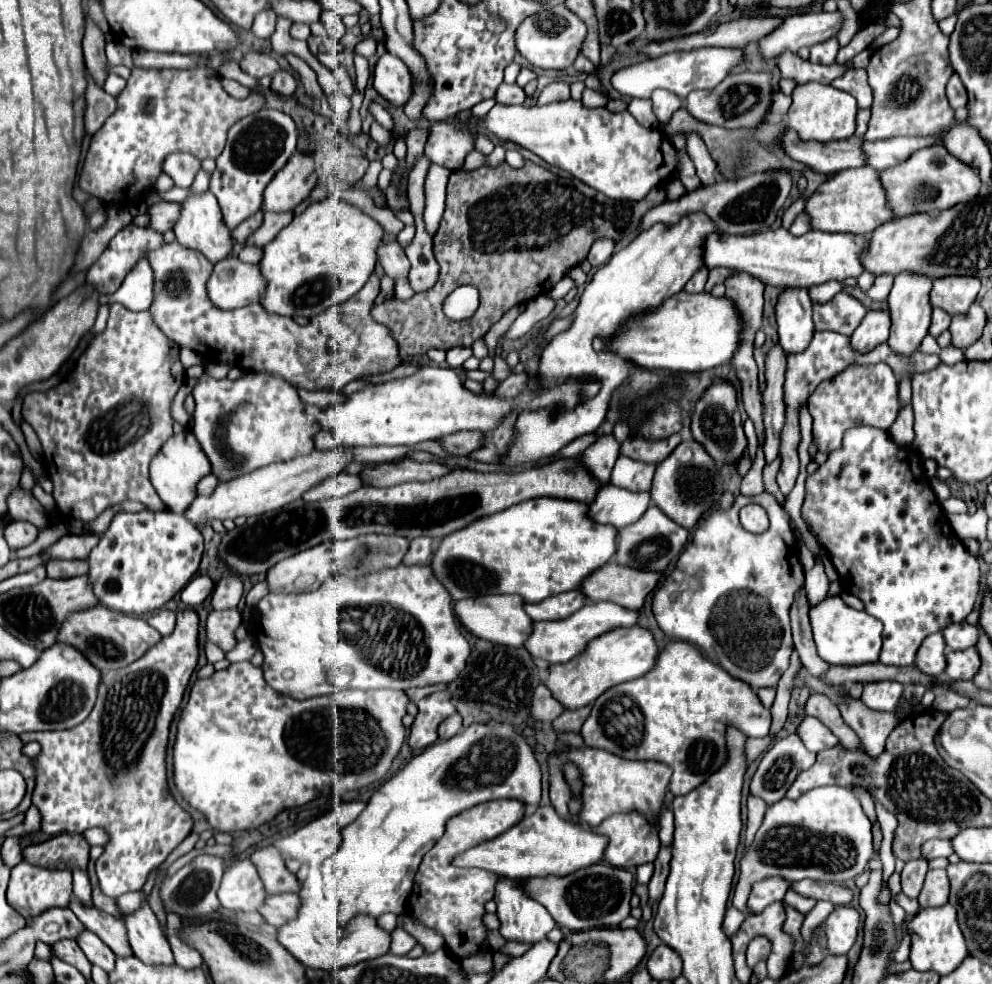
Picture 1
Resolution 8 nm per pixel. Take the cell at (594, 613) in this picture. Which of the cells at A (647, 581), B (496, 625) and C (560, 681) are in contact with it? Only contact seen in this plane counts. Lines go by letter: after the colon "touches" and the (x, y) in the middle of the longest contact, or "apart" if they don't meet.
A: touches (615, 604)
B: touches (529, 634)
C: touches (591, 641)

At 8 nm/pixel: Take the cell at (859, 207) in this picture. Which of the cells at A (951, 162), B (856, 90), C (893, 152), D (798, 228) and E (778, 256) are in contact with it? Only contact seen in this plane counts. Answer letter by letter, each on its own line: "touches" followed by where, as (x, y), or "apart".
A: touches (885, 195)
B: apart
C: touches (872, 167)
D: touches (808, 220)
E: touches (839, 232)

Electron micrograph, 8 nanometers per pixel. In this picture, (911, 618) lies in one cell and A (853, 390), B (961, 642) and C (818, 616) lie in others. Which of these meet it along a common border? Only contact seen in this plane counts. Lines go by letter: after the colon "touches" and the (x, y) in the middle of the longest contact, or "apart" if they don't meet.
A: touches (852, 428)
B: touches (953, 622)
C: touches (881, 631)

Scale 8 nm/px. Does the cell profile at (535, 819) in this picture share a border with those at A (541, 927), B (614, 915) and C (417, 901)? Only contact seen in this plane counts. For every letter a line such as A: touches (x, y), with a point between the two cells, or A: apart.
A: touches (507, 877)
B: touches (558, 874)
C: touches (479, 844)

